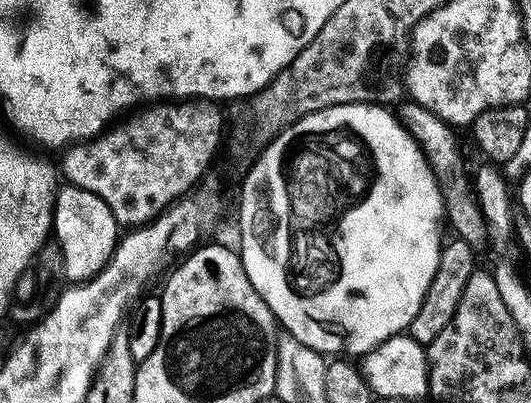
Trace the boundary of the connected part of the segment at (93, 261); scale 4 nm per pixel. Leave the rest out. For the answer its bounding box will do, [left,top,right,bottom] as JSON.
[52,185,118,285]

